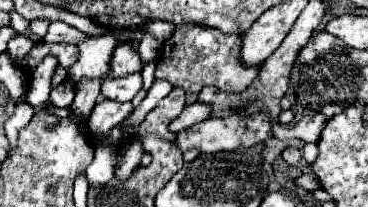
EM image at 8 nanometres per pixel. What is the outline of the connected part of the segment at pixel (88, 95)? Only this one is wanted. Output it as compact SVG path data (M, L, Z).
M81 79L77 83L77 93L75 93L75 101L73 105L69 107L58 108L55 106L49 107L49 113L57 115L57 117L71 117L73 113L79 115L79 117L89 117L97 99L99 99L99 93L101 93L101 81L99 79Z

